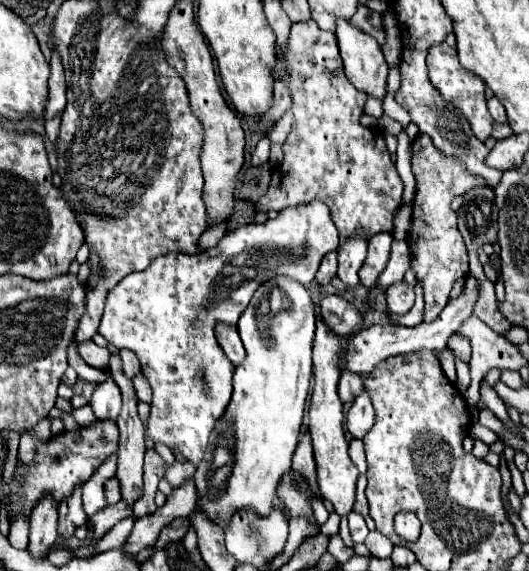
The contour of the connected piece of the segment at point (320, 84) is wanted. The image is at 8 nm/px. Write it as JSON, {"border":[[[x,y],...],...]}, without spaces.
{"border":[[[315,20],[295,22],[287,48],[277,56],[273,78],[287,84],[295,118],[283,144],[285,160],[281,170],[285,186],[281,186],[281,194],[285,196],[265,196],[265,202],[259,200],[257,210],[269,212],[297,206],[297,202],[321,200],[329,206],[341,238],[371,238],[379,232],[391,232],[395,210],[401,206],[403,182],[389,156],[384,135],[373,134],[359,122],[367,96],[347,80],[335,34],[323,32]]]}

